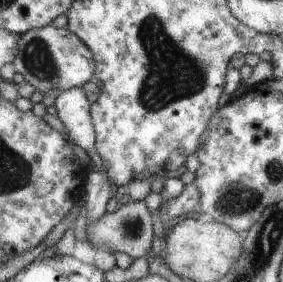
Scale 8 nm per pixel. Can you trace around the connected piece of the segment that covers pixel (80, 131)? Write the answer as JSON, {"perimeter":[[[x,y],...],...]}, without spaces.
{"perimeter":[[[73,87],[63,91],[56,98],[54,108],[73,144],[89,152],[95,151],[98,134],[91,114],[92,103],[85,90]]]}

